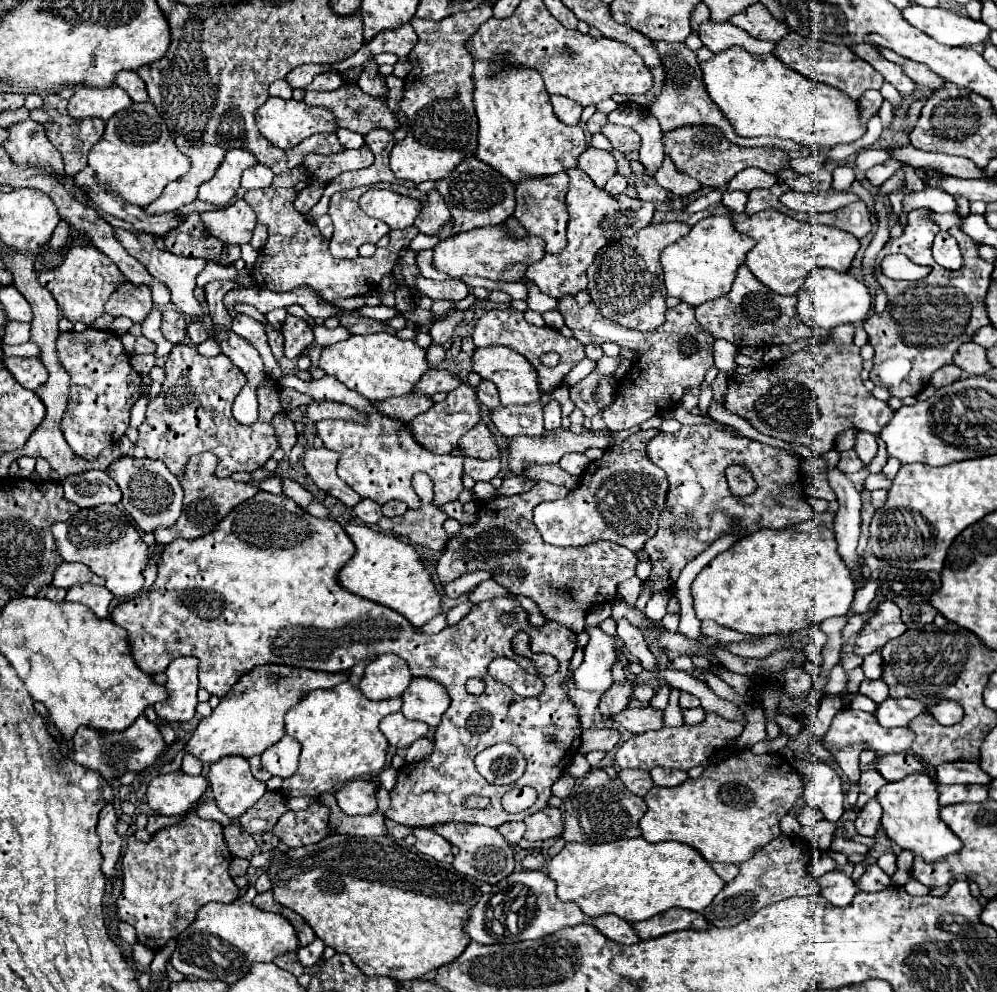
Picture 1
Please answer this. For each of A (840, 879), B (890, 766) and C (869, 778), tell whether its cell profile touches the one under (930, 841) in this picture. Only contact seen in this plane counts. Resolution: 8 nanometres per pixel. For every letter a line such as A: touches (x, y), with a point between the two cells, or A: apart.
A: apart
B: touches (906, 775)
C: touches (879, 787)

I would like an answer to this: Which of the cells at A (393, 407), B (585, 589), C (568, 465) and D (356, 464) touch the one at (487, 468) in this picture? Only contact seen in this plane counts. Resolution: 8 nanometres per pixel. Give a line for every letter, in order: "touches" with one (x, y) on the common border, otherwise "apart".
A: apart
B: apart
C: apart
D: touches (463, 465)

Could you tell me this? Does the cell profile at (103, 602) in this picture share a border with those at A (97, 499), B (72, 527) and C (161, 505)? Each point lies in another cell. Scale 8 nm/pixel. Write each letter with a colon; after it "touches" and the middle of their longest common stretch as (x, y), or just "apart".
A: apart
B: touches (108, 590)
C: apart

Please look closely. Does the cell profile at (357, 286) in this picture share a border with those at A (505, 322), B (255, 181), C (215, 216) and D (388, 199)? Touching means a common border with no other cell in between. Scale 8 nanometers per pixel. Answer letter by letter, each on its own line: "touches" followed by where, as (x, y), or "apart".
A: apart
B: touches (259, 188)
C: touches (252, 209)
D: touches (402, 228)

